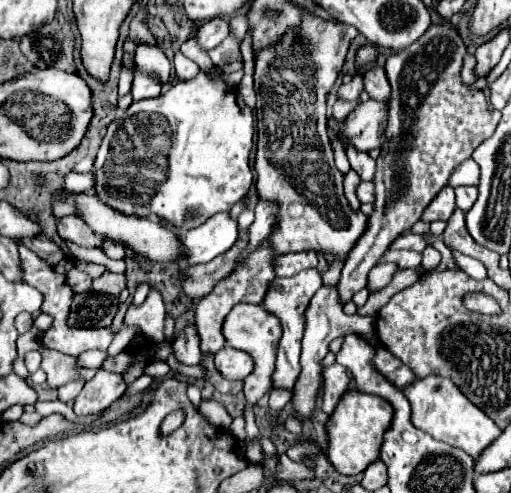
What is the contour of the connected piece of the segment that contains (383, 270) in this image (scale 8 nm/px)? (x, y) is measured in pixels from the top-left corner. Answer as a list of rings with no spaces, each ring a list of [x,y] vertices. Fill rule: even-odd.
[[[376,264],[372,270],[370,270],[370,278],[368,278],[368,290],[370,292],[376,292],[376,290],[382,290],[384,286],[390,284],[392,276],[396,272],[396,264]]]

